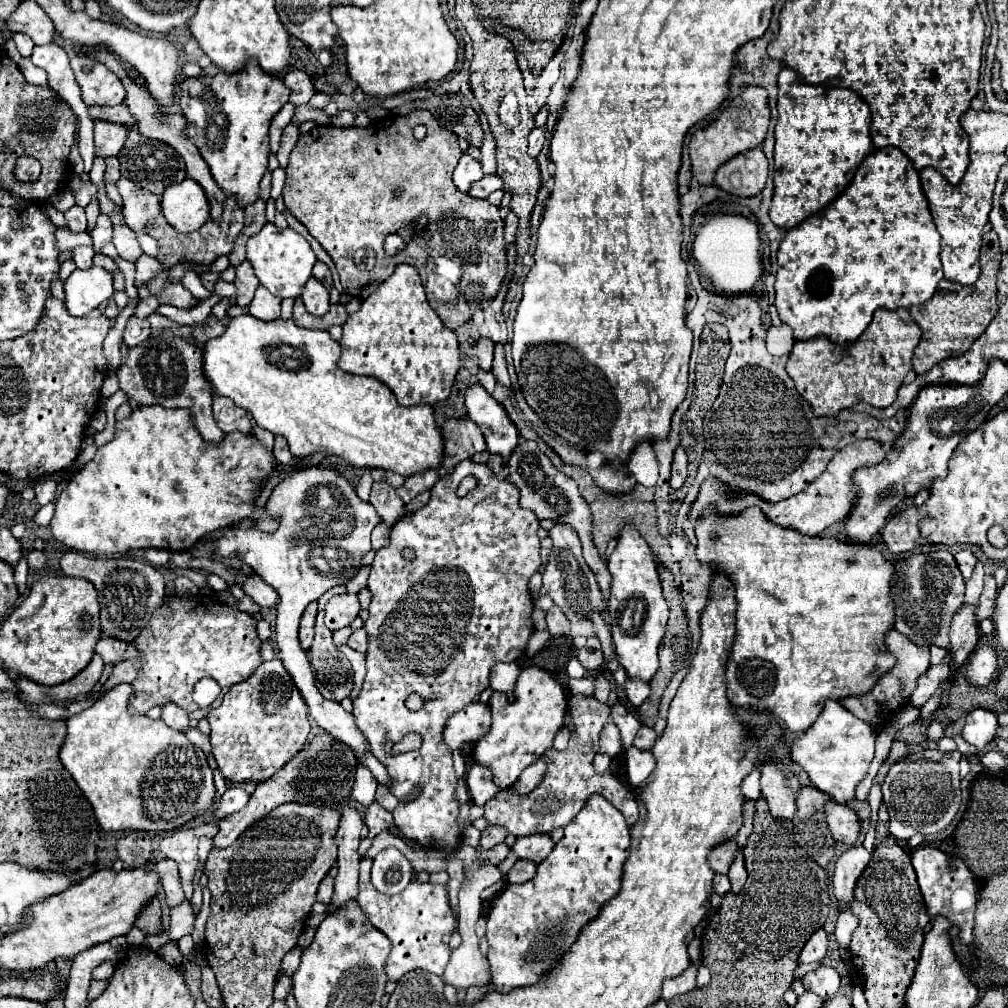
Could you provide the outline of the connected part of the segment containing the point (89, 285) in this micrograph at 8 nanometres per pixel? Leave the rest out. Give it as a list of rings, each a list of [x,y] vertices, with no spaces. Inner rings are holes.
[[[92,266],[86,270],[76,268],[64,280],[64,294],[66,310],[72,316],[84,316],[114,294],[112,274],[100,266]]]

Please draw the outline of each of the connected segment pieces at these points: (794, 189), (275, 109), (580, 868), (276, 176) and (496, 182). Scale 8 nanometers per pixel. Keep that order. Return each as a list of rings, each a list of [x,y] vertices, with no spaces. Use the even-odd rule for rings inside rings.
[[[782,68],[778,74],[778,124],[776,124],[776,152],[774,152],[774,198],[770,218],[776,226],[790,230],[814,212],[822,210],[850,184],[850,172],[862,164],[864,156],[872,152],[870,140],[870,108],[854,92],[846,88],[812,86],[796,78],[792,68]]]
[[[248,60],[238,72],[224,72],[210,64],[198,78],[180,82],[180,112],[188,120],[184,136],[196,142],[216,184],[226,196],[234,196],[242,208],[258,198],[260,180],[268,170],[268,130],[288,96],[284,82],[274,74],[266,74],[256,60]]]
[[[590,796],[578,816],[564,828],[562,840],[552,854],[538,864],[536,876],[526,884],[508,884],[494,900],[488,914],[488,962],[492,964],[492,984],[498,992],[510,992],[522,986],[534,986],[548,974],[562,956],[572,948],[580,930],[594,920],[602,906],[620,892],[624,862],[630,856],[630,828],[620,810],[616,810],[602,796]]]
[[[282,168],[274,170],[274,172],[272,172],[272,198],[274,198],[274,200],[282,194],[284,182],[286,182],[286,172],[284,172]]]
[[[490,174],[490,176],[484,176],[480,182],[476,182],[470,188],[470,196],[472,198],[488,198],[494,190],[502,190],[502,188],[504,188],[502,178],[496,174]]]

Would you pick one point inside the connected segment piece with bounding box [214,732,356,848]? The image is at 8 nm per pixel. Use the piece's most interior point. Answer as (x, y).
(322, 774)

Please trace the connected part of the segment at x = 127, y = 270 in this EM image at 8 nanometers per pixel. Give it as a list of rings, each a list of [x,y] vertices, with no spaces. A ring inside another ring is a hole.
[[[119,256],[115,259],[115,262],[124,275],[125,291],[127,292],[129,299],[134,299],[137,296],[137,293],[135,293],[137,290],[134,286],[135,263],[128,262]]]

